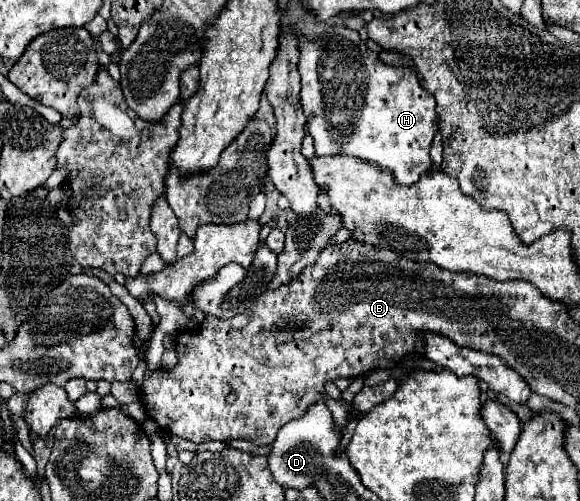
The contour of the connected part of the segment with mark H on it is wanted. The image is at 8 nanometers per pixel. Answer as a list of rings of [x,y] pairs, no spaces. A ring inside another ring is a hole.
[[[331,26],[325,40],[309,42],[299,38],[299,74],[301,74],[301,104],[307,116],[307,132],[315,142],[317,156],[337,156],[351,152],[369,164],[387,168],[395,184],[411,186],[427,172],[433,162],[429,156],[433,136],[439,130],[435,98],[421,88],[417,76],[407,66],[387,66],[379,54],[369,50],[359,32],[349,28]]]

